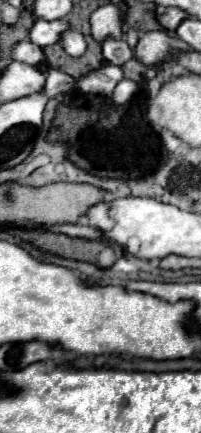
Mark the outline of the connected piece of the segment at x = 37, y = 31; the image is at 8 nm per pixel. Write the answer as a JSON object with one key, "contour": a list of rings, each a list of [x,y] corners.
{"contour":[[[38,18],[38,20],[32,24],[28,36],[30,36],[30,40],[32,40],[34,44],[46,48],[46,46],[50,46],[50,44],[56,44],[56,42],[60,40],[60,34],[62,34],[66,28],[68,28],[68,26],[66,26],[64,22],[60,22],[60,20],[48,22],[48,20],[40,20],[40,18]]]}

